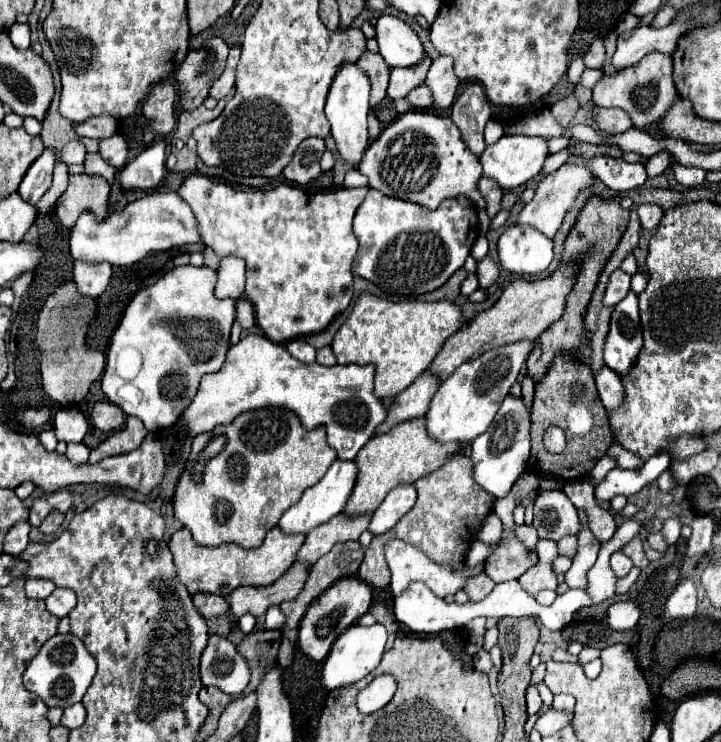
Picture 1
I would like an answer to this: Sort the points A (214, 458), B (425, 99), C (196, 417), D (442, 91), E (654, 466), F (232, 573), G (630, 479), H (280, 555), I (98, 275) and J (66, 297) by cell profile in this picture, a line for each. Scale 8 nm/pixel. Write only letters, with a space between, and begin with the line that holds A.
A
B
C
D
E G
F H
I
J

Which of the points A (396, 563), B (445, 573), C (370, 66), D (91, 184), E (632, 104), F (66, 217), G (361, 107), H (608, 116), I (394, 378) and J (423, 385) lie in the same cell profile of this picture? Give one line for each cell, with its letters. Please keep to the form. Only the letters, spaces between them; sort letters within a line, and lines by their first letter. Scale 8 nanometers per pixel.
A B
C
D F
E
G
H
I
J

